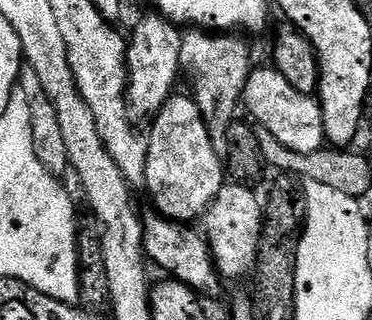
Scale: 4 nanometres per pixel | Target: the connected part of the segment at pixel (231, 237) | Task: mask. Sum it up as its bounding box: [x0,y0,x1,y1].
[201,182,263,280]

